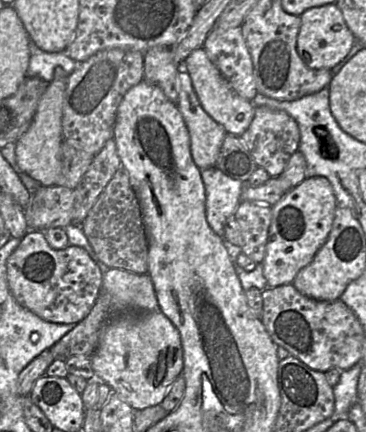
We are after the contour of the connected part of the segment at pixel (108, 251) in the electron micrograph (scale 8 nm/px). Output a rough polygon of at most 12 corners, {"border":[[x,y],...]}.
{"border":[[124,166],[82,223],[109,268],[148,272],[142,211]]}

